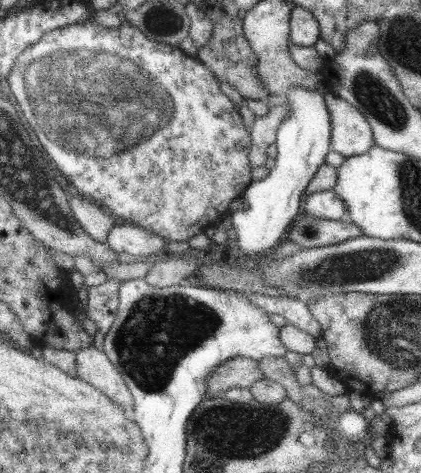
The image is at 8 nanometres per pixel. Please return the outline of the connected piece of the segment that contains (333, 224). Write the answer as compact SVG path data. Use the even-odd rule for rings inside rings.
M304 216L291 221L284 232L284 239L297 243L299 247L311 248L335 245L359 235L361 230L350 221Z

